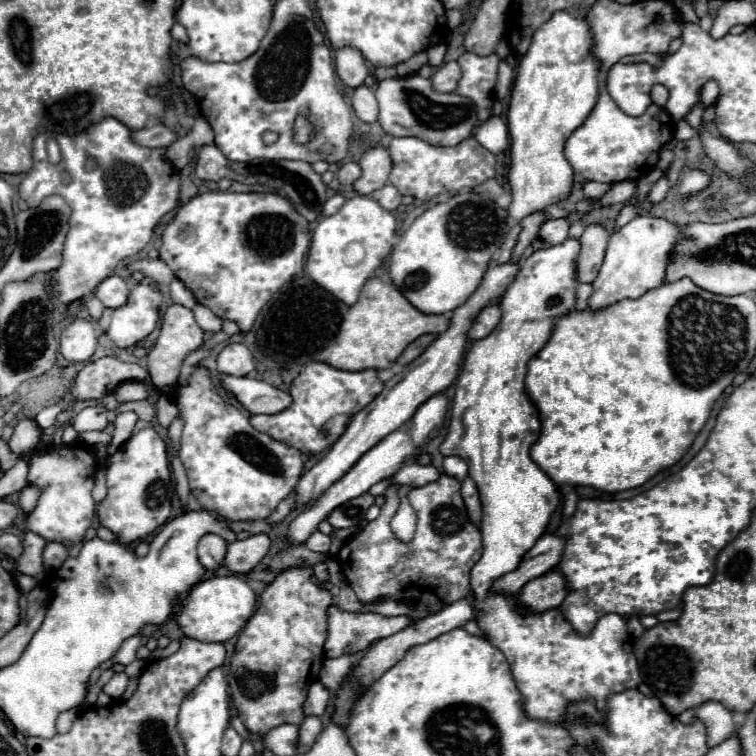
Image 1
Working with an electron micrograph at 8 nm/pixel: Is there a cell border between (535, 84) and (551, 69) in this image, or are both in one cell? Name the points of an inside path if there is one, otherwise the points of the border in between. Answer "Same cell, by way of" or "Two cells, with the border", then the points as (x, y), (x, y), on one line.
Same cell, by way of (539, 73)

